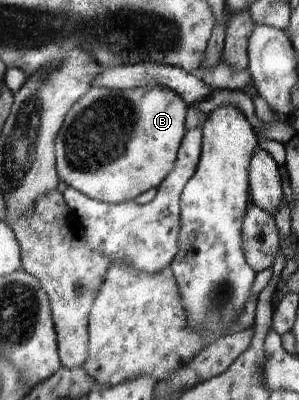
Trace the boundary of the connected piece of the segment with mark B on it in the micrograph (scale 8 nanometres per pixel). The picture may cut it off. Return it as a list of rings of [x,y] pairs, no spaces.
[[[92,87],[72,106],[56,138],[55,165],[59,179],[68,188],[101,202],[117,204],[132,201],[146,190],[160,186],[175,169],[180,146],[186,137],[186,119],[186,101],[170,87]]]

